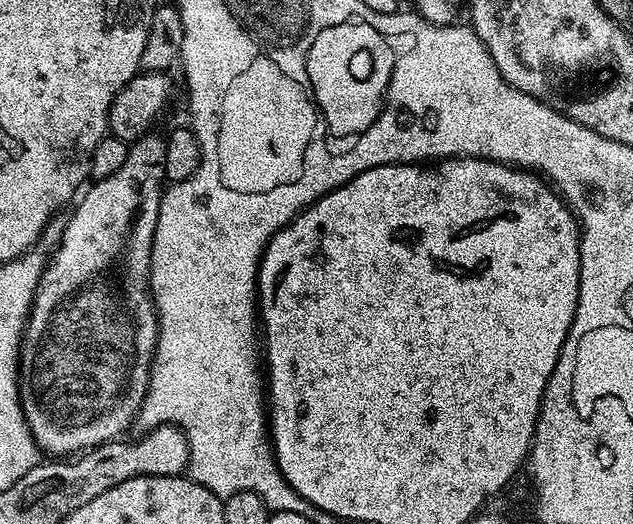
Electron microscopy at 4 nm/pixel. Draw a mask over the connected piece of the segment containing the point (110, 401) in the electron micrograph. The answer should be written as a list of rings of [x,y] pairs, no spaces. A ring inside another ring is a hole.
[[[147,135],[133,142],[129,146],[127,158],[124,159],[120,169],[115,174],[109,175],[108,178],[95,180],[77,198],[76,204],[73,206],[74,214],[68,219],[65,218],[62,240],[53,250],[54,257],[52,253],[47,260],[46,268],[42,271],[42,278],[34,292],[30,317],[26,320],[25,331],[22,332],[22,349],[18,352],[18,397],[22,401],[24,419],[32,431],[39,450],[43,454],[55,453],[53,456],[58,459],[65,458],[67,456],[65,453],[78,455],[102,444],[108,444],[109,441],[119,440],[123,436],[122,432],[129,425],[135,424],[138,410],[142,408],[142,401],[146,398],[146,392],[150,390],[150,366],[154,364],[154,348],[158,345],[158,313],[154,310],[154,298],[150,296],[149,290],[150,252],[166,181],[164,171],[166,143],[161,136],[154,136]]]

